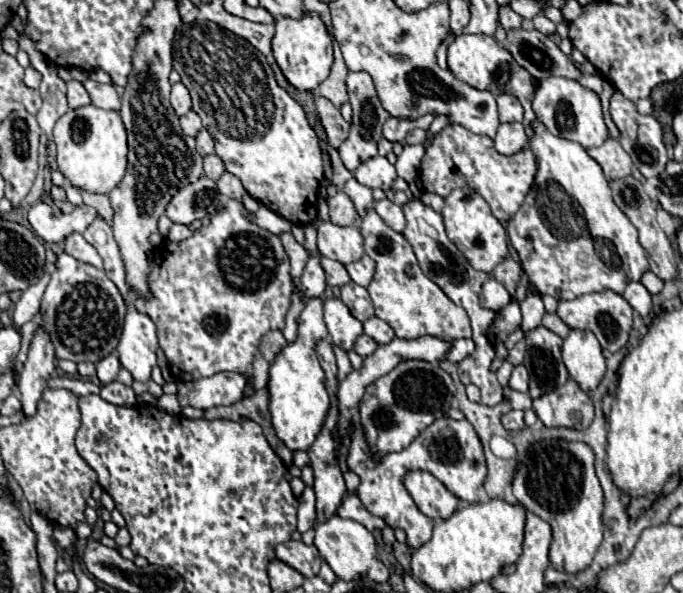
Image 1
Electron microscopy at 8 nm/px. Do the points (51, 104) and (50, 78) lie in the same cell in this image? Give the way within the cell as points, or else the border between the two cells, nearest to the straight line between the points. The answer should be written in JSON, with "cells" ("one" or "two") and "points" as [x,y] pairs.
{"cells":"one","points":[[53,91]]}

